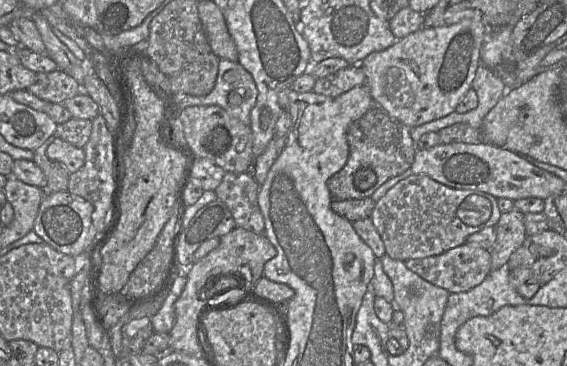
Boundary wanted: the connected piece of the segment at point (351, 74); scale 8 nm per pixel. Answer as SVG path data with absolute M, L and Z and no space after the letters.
M353 64L326 77L318 78L313 91L321 95L336 97L365 82L366 76L360 64Z

